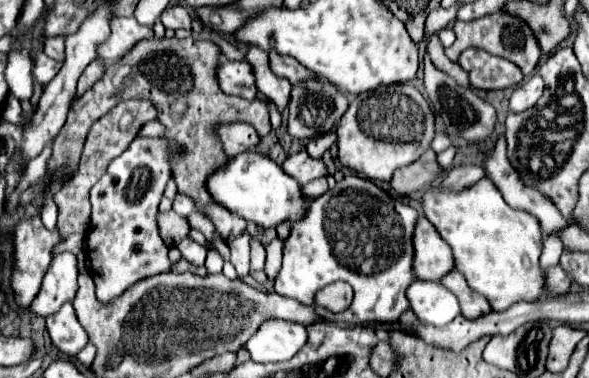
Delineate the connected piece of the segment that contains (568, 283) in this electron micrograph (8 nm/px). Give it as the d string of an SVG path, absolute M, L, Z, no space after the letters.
M554 266L546 270L546 286L552 294L568 294L572 290L572 278L560 266Z

